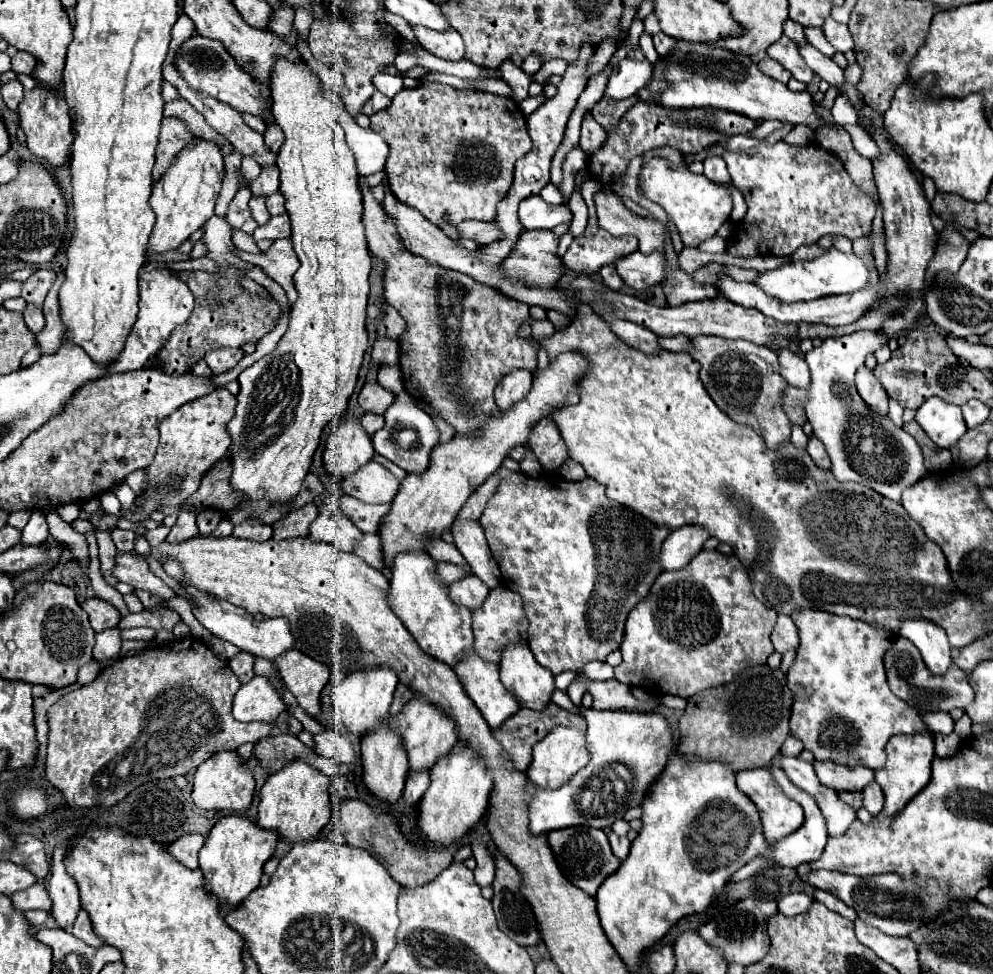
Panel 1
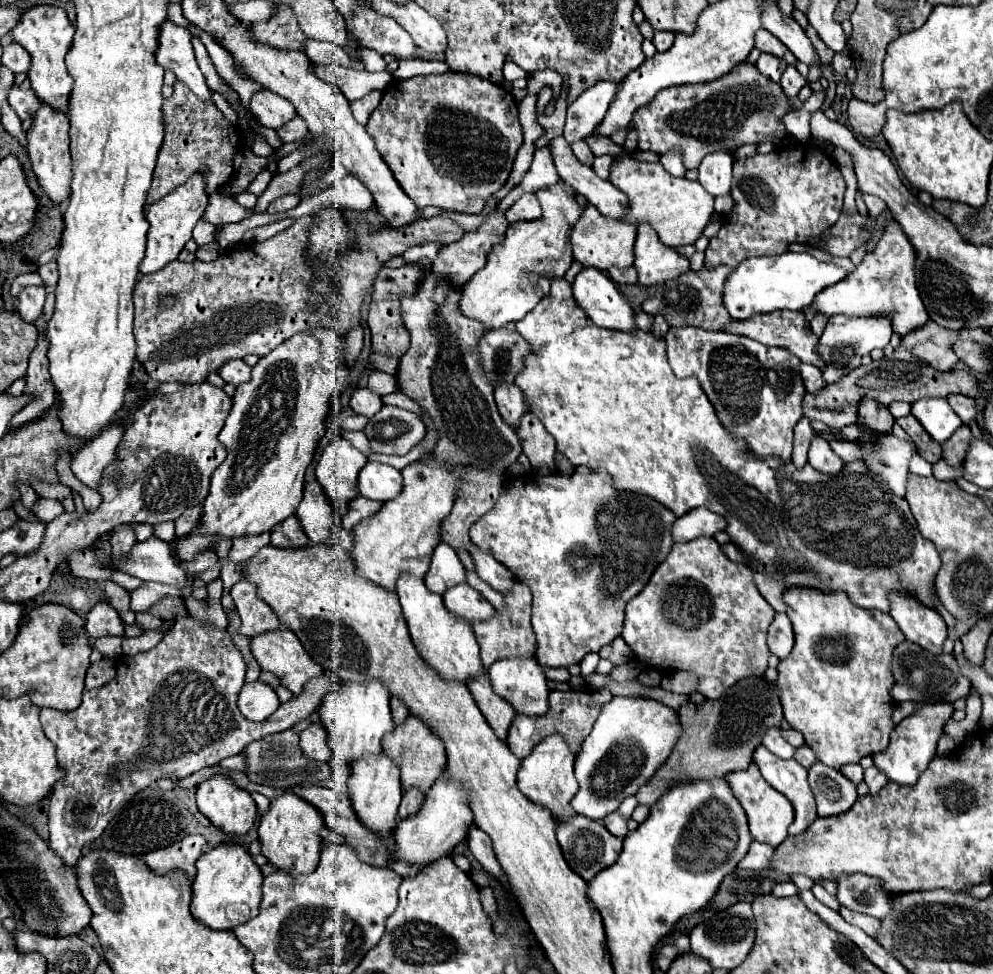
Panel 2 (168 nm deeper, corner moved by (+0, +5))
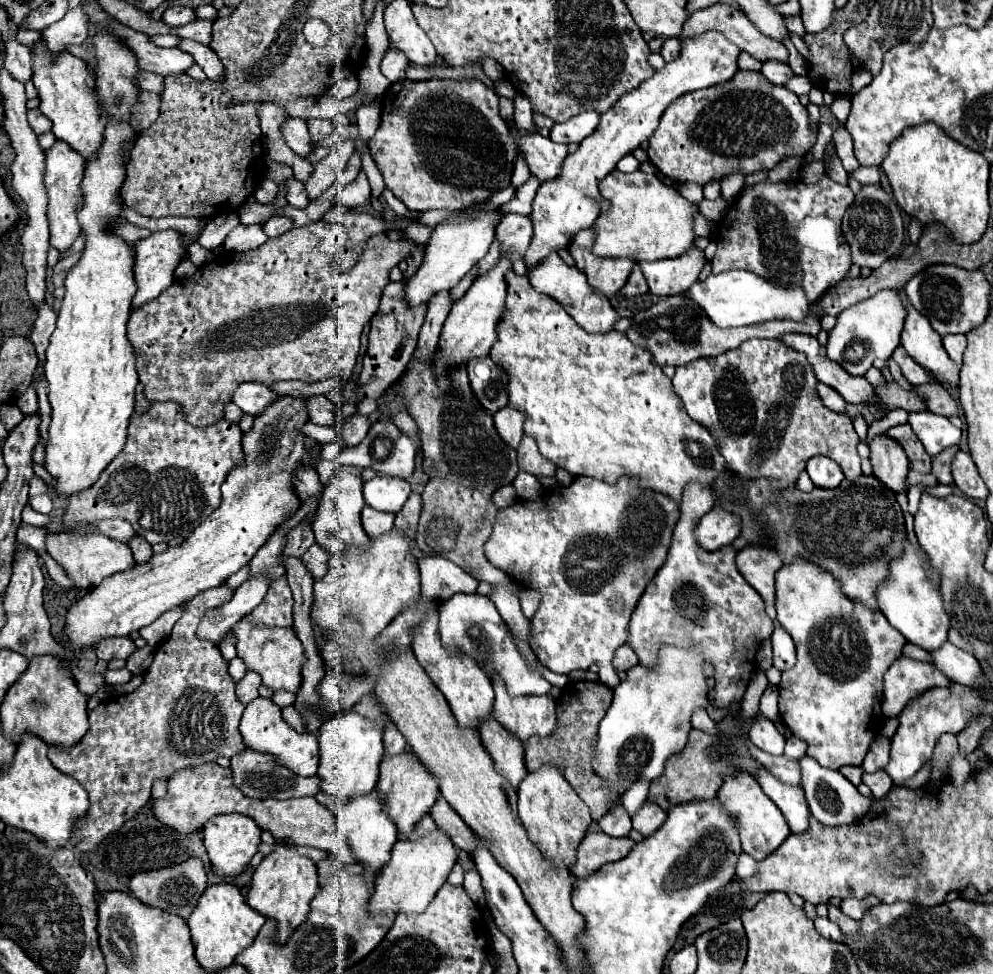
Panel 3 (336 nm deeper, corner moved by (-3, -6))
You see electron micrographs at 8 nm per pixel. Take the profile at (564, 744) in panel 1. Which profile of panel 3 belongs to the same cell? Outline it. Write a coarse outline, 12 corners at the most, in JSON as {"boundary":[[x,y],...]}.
{"boundary":[[554,763],[518,785],[528,837],[570,867],[592,823]]}

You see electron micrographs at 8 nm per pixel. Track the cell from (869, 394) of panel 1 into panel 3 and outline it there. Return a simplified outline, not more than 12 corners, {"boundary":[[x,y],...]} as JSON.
{"boundary":[[876,435],[874,475],[892,491],[906,491],[908,457],[902,445]]}

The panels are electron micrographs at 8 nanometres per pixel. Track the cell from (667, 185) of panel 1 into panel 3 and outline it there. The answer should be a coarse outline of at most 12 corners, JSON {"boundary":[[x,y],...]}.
{"boundary":[[656,175],[600,183],[596,255],[658,261],[694,245],[698,205]]}

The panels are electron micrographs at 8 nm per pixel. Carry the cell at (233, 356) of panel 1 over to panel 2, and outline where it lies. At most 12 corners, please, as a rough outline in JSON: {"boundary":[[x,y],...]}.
{"boundary":[[229,360],[219,376],[239,386],[251,380],[251,366],[243,360]]}

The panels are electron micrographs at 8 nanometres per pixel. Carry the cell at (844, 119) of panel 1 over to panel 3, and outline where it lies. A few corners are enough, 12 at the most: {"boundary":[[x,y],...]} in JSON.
{"boundary":[[864,68],[856,70],[851,79],[851,91],[842,96],[850,99],[870,84],[872,75]]}

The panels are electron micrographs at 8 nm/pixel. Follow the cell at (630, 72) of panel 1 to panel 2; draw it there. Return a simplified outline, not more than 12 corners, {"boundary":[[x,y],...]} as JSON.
{"boundary":[[617,84],[585,90],[569,108],[565,140],[587,138],[607,114]]}

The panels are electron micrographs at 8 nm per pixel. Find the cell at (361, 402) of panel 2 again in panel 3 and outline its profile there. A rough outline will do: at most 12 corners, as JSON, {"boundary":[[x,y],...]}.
{"boundary":[[354,413],[340,429],[344,445],[354,447],[366,437],[370,419]]}

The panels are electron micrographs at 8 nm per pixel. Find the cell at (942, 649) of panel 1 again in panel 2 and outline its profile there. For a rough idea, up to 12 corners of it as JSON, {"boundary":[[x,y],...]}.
{"boundary":[[891,592],[889,614],[905,638],[941,654],[947,626],[935,608]]}

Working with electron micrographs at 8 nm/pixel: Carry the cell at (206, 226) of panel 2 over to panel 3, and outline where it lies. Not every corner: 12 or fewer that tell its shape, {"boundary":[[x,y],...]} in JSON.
{"boundary":[[236,213],[212,217],[198,243],[216,249],[240,223]]}

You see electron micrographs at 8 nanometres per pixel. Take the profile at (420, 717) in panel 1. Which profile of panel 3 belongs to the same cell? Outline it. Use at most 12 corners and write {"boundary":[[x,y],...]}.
{"boundary":[[410,751],[382,759],[378,789],[406,839],[440,795]]}

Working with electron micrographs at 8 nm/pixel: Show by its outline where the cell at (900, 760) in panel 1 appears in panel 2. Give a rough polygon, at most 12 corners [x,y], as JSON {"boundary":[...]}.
{"boundary":[[915,704],[875,766],[915,784],[935,758],[953,704]]}

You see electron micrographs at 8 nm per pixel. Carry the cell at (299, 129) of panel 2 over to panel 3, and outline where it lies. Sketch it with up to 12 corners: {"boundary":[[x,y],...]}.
{"boundary":[[310,119],[307,125],[314,143],[334,131],[328,119]]}

